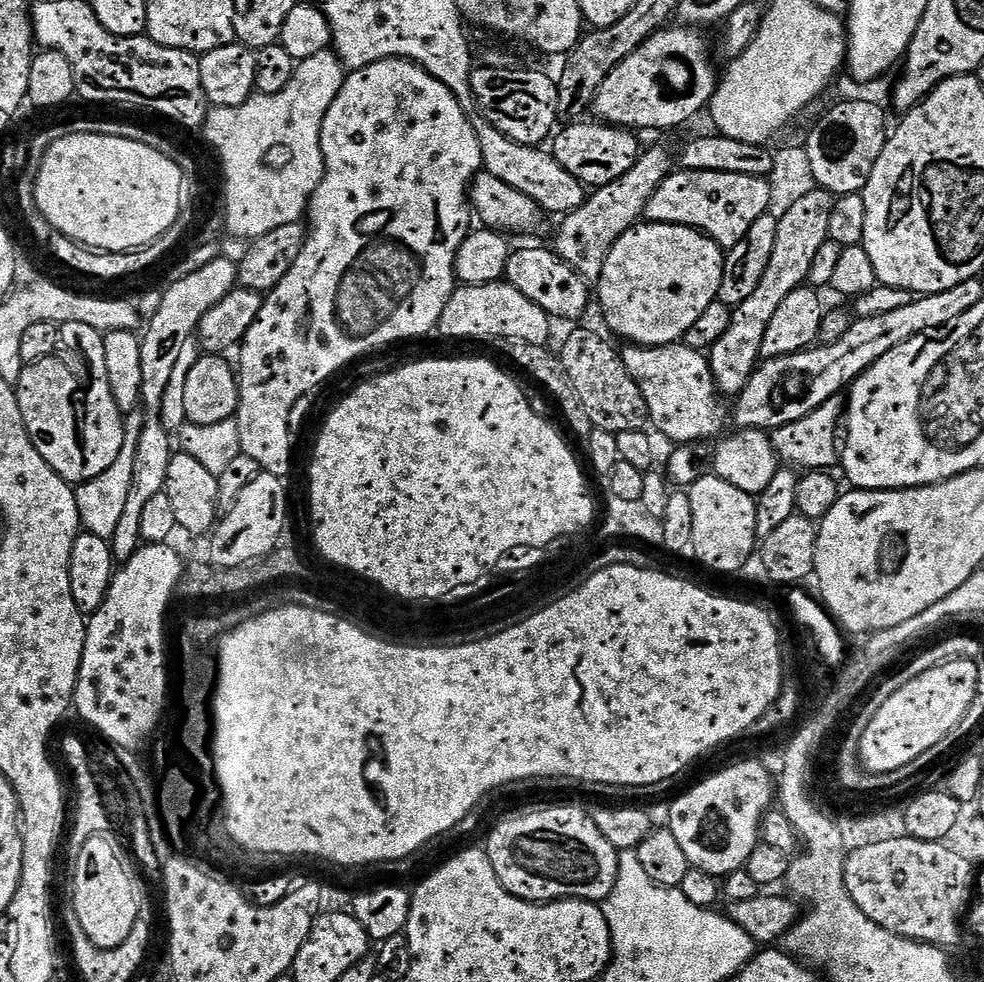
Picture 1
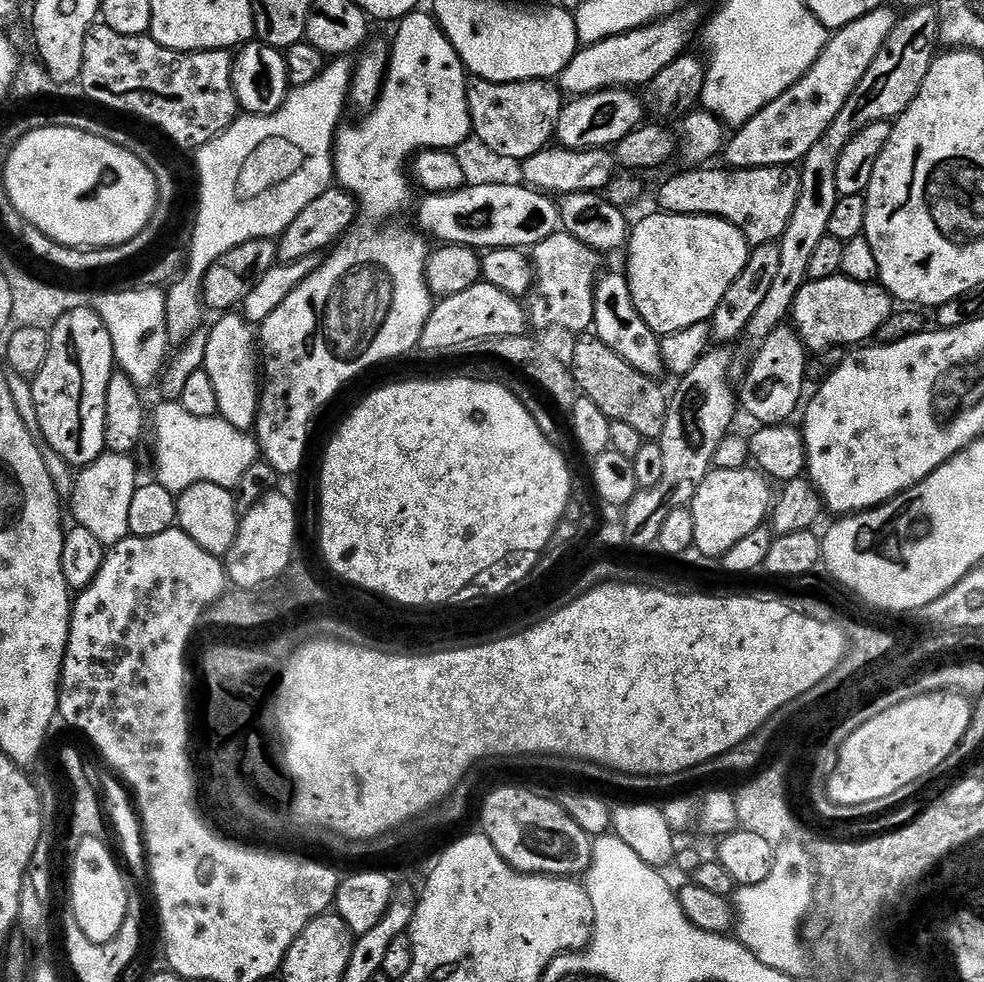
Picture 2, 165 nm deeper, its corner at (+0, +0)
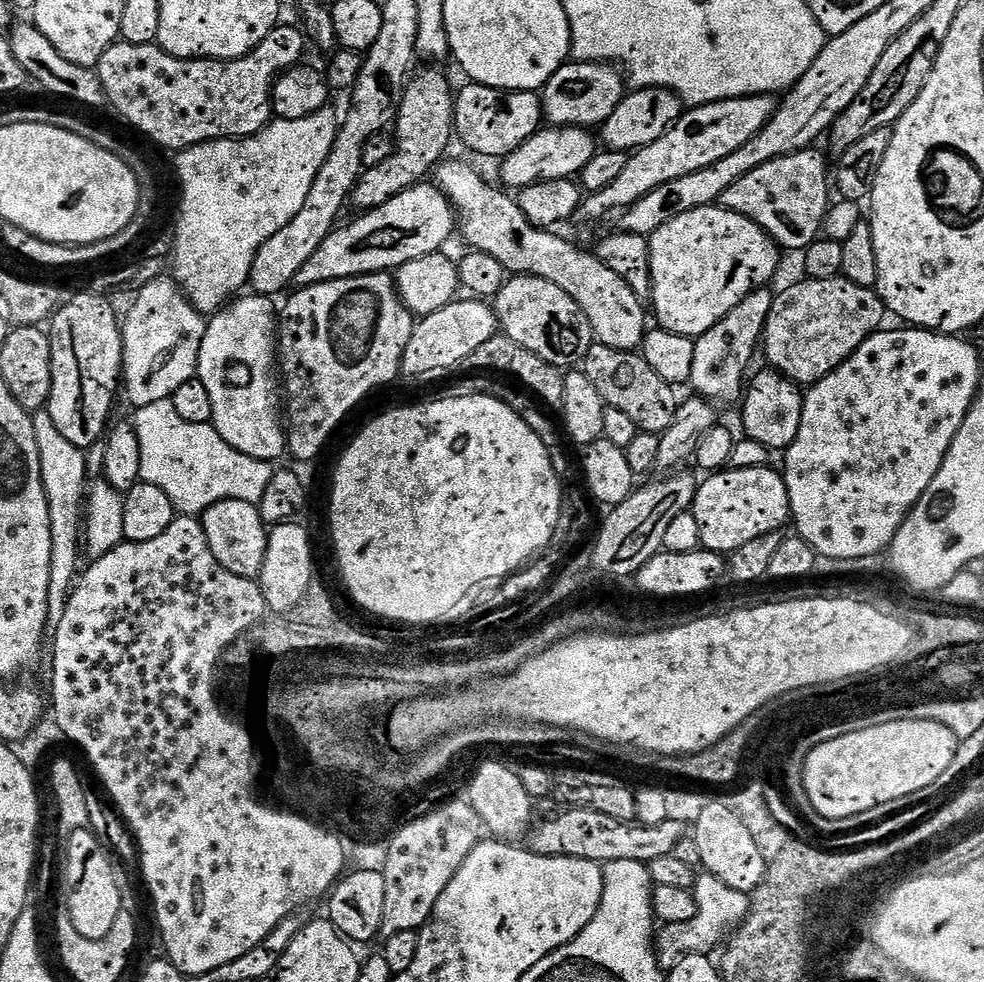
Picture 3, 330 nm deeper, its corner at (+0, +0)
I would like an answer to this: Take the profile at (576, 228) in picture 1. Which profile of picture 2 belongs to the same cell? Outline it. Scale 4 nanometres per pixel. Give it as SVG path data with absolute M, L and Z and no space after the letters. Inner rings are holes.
M561 230L538 242L531 249L530 259L534 279L532 291L526 297L526 311L531 327L561 328L564 332L575 334L587 333L593 327L596 281L602 272L601 253Z

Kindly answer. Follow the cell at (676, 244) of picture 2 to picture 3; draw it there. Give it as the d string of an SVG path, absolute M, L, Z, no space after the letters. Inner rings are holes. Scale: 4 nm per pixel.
M723 206L690 210L686 214L678 214L678 218L670 218L666 226L658 226L648 242L648 261L652 275L650 304L656 307L655 323L683 336L698 338L706 334L706 330L722 322L722 318L726 318L726 314L730 314L730 310L734 310L742 298L746 298L756 288L773 283L771 280L780 268L780 255L782 252L776 241L756 223Z

